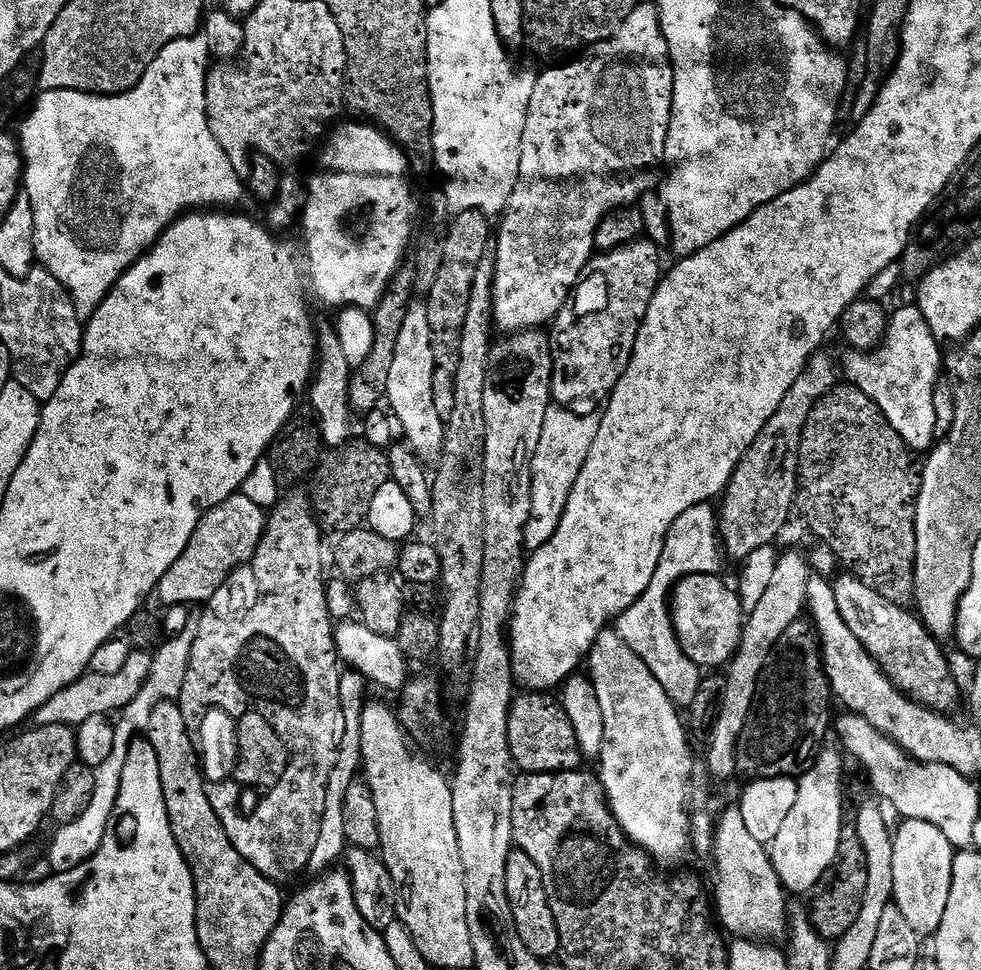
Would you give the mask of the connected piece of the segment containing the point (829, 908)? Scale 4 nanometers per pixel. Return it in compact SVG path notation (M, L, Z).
M841 839L836 860L828 867L826 874L822 874L810 896L812 926L820 939L825 942L841 940L854 926L863 908L863 895L867 890L867 862L857 839L848 839Z

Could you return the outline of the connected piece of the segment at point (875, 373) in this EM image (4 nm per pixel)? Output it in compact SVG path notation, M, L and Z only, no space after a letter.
M915 311L892 312L888 329L880 347L865 354L853 351L848 361L843 361L842 372L848 375L847 383L867 396L875 404L876 409L884 415L888 425L904 441L906 449L913 453L924 454L933 447L932 435L936 432L936 420L932 417L932 403L936 400L936 383L942 380L942 356L936 338L926 326L926 322Z

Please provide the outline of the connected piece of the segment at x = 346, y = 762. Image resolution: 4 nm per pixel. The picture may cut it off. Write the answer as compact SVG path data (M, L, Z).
M351 670L343 673L341 678L341 715L344 716L344 726L342 735L339 737L336 768L331 771L330 780L326 787L325 812L321 816L318 842L315 843L314 852L307 867L309 873L316 872L312 874L324 874L329 870L335 869L341 863L345 852L346 841L342 830L342 810L344 809L346 790L350 790L350 786L357 783L358 773L362 768L360 758L360 719L366 703L364 688L366 689L366 681L363 676Z

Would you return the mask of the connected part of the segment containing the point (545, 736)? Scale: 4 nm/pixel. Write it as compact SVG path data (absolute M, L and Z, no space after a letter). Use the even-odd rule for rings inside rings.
M540 694L534 698L515 699L509 709L507 724L508 749L511 752L512 763L517 771L527 775L558 774L575 764L577 746L575 736L570 726L568 716L559 701L542 698Z

